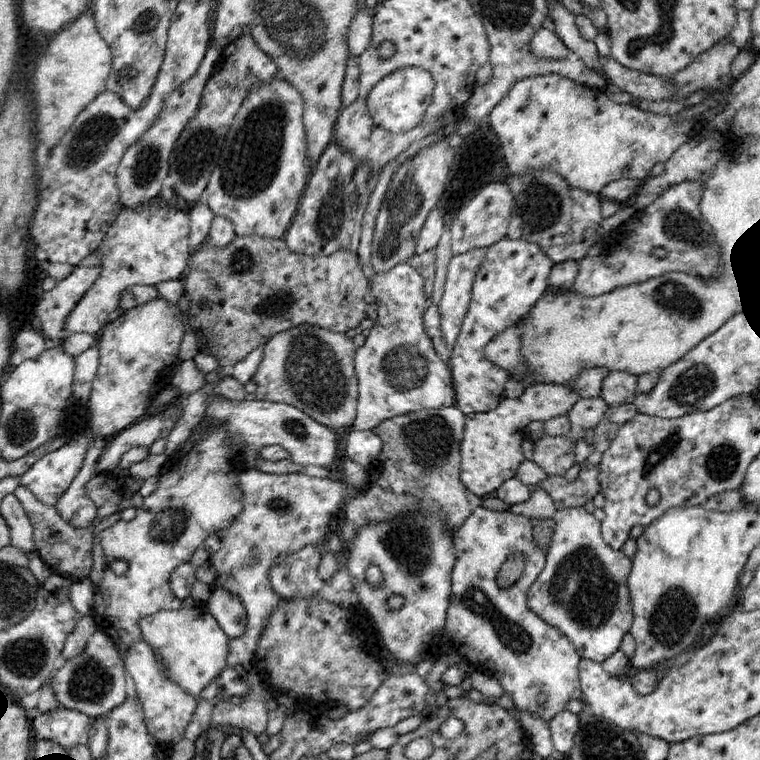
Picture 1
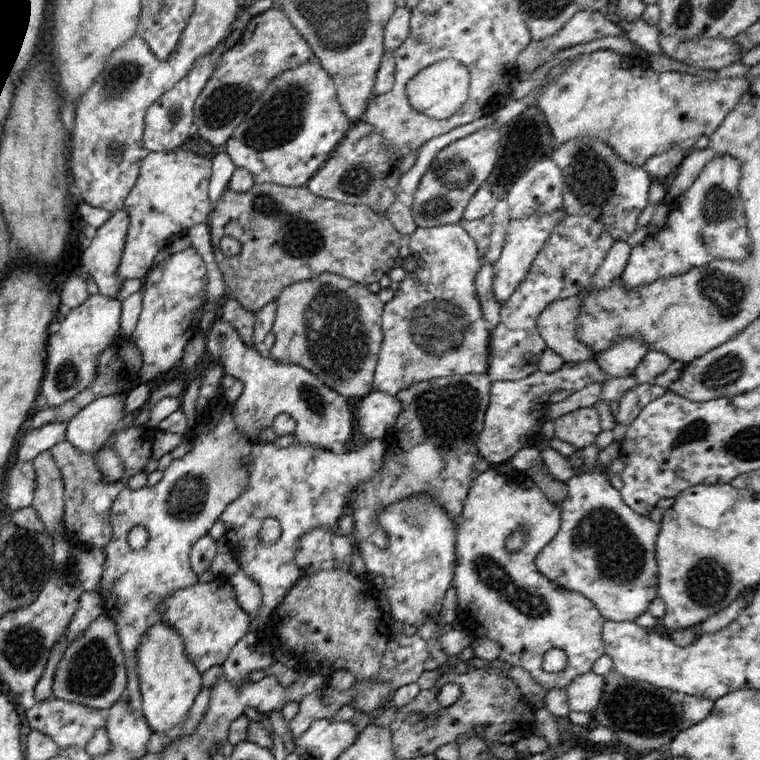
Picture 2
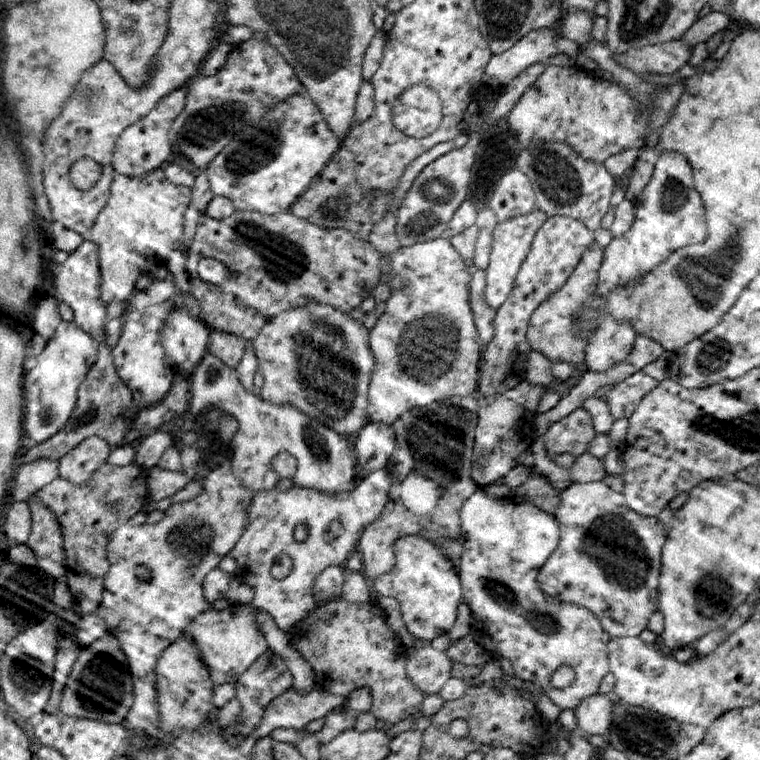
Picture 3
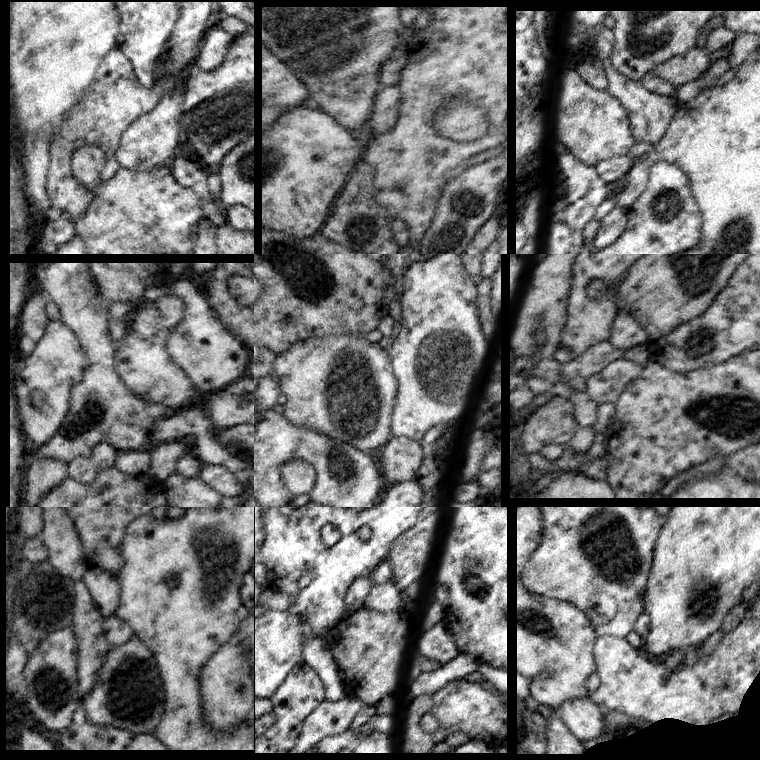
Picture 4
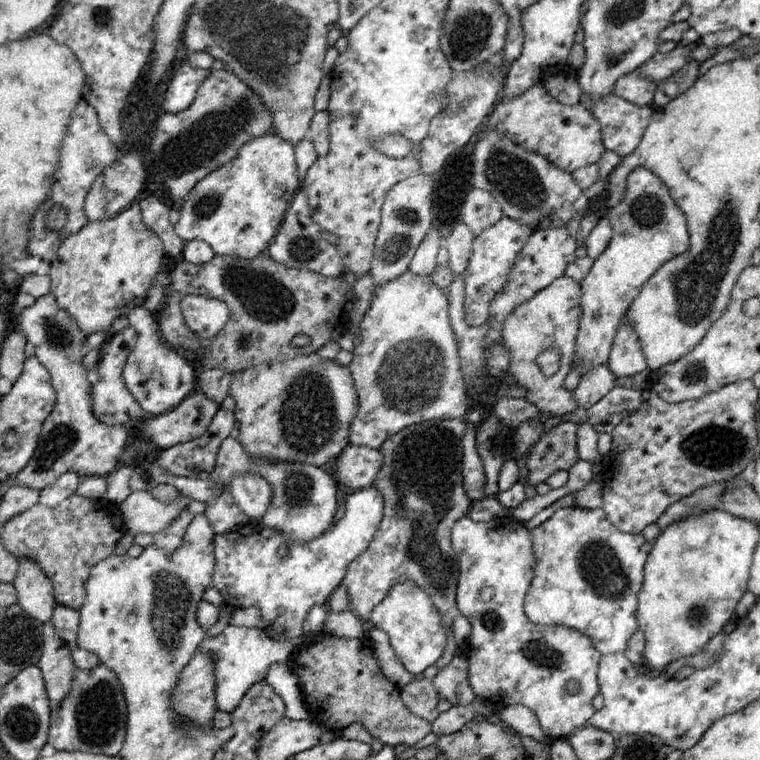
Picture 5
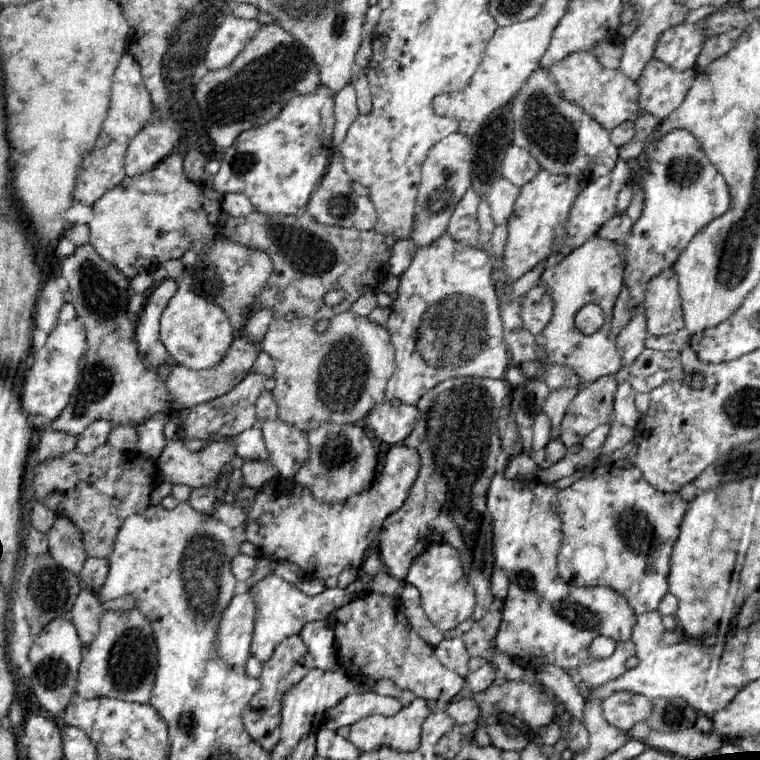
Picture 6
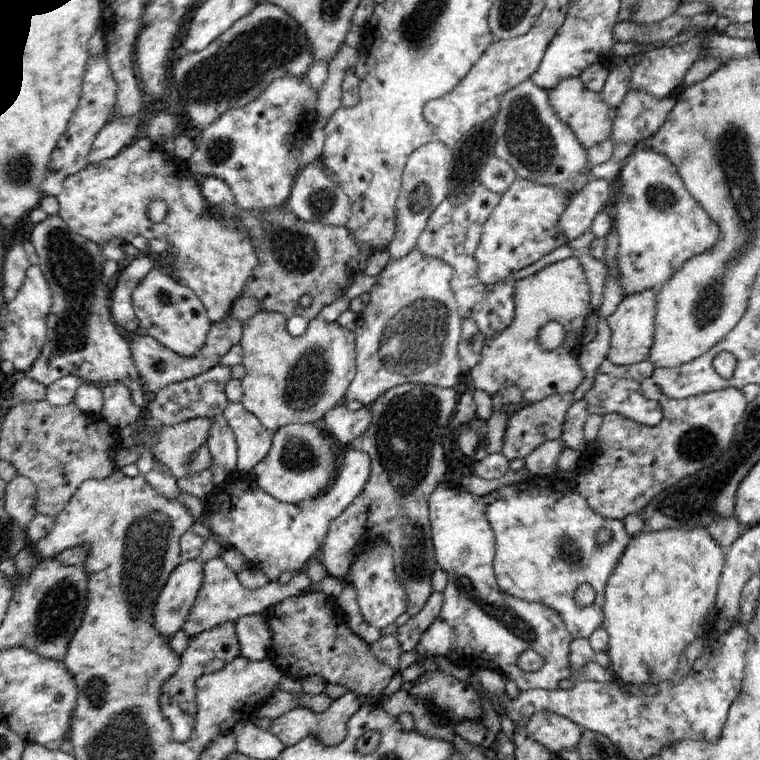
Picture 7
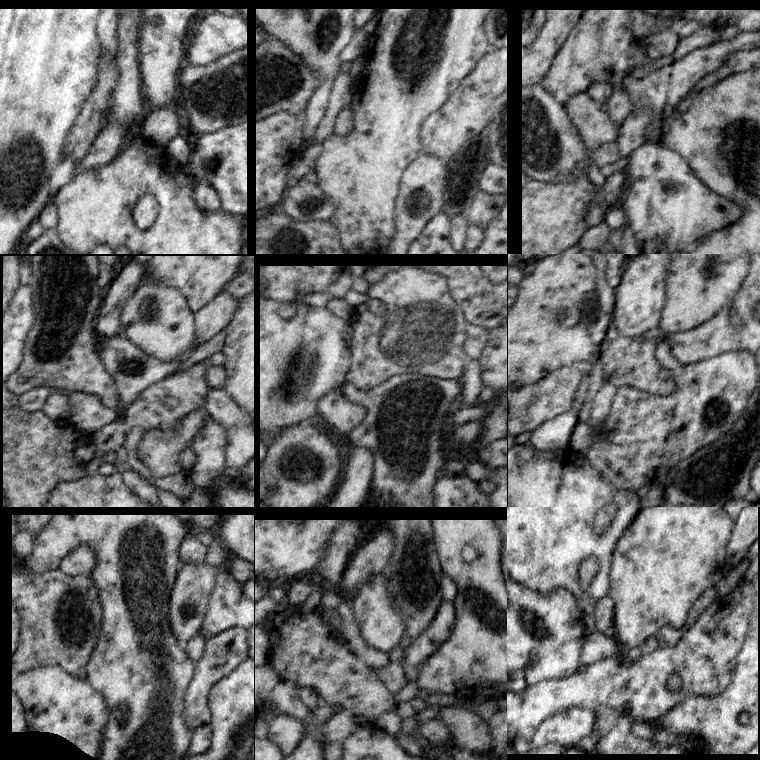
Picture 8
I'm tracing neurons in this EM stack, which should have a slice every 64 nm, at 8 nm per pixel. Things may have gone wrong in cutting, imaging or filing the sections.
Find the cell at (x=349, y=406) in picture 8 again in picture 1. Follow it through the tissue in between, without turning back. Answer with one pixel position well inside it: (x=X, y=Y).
(x=363, y=448)

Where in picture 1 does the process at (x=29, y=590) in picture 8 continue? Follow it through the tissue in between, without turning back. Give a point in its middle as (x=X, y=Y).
(x=95, y=682)

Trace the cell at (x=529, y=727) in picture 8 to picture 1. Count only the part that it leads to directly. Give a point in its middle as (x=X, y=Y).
(x=733, y=678)

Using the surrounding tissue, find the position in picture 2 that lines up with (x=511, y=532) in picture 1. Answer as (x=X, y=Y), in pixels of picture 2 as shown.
(x=522, y=499)

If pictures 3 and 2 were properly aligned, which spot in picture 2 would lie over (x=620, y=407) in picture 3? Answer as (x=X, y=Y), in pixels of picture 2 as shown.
(x=624, y=409)

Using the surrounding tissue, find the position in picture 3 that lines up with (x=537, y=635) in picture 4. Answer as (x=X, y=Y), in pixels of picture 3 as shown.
(x=554, y=638)

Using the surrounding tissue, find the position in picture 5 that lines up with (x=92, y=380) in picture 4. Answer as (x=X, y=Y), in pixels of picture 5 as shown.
(x=64, y=416)

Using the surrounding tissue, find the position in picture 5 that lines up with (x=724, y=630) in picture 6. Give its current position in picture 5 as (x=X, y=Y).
(x=692, y=668)

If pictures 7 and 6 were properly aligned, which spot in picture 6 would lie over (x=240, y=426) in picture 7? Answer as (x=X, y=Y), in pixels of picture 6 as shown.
(x=275, y=437)

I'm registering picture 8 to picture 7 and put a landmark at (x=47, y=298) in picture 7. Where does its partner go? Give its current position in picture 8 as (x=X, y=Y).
(x=34, y=320)

